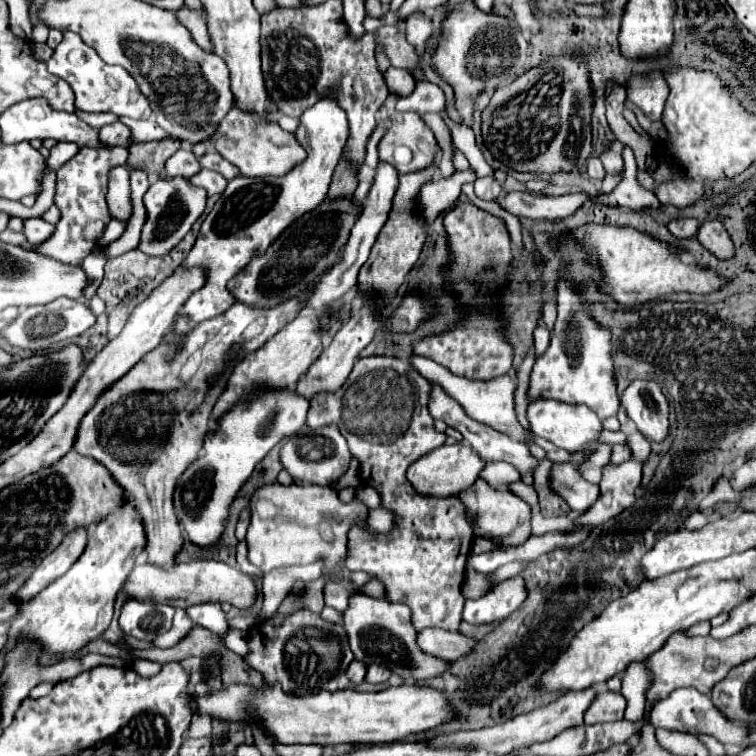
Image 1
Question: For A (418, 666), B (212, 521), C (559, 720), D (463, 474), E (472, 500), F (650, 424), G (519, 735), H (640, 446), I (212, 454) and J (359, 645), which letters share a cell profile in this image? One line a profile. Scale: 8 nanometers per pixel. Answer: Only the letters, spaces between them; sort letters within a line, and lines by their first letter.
A J
B I
C G
D
E
F
H

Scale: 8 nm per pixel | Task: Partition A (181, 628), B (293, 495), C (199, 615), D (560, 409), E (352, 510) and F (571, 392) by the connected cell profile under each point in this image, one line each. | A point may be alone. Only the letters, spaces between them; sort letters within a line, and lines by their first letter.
A
B E
C
D
F

